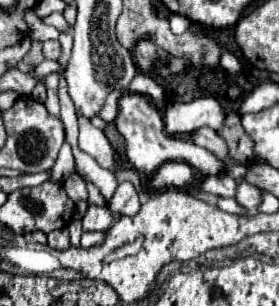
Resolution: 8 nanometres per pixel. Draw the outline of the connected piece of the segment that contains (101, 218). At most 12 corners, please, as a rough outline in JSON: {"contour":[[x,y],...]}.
{"contour":[[89,204],[83,230],[103,232],[113,224],[107,206]]}

